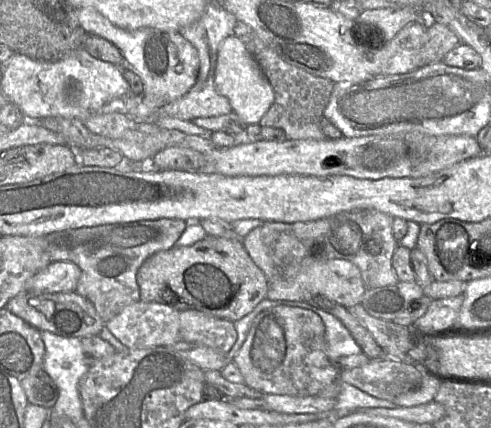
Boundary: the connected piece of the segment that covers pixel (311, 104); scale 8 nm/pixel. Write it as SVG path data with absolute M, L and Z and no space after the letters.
M238 20L235 23L234 35L244 43L254 57L274 91L274 101L260 119L259 124L282 129L286 133L287 139L326 139L327 136L320 127L320 120L330 100L335 82L324 77L315 76L285 62L262 41L249 25L242 21Z

